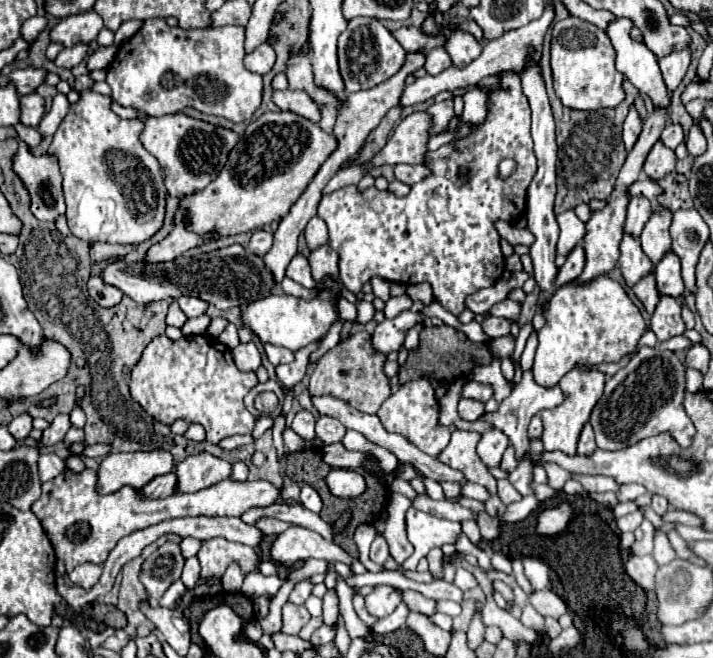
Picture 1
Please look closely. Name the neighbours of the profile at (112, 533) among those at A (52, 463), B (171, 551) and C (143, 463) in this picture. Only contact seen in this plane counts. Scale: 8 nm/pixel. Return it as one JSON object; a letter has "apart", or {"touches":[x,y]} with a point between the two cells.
{"A":{"touches":[55,477]},"B":"apart","C":{"touches":[114,490]}}

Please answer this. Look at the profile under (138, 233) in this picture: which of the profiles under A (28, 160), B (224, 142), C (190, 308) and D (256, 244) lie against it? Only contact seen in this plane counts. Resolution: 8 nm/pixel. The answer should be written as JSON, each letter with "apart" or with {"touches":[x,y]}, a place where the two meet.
{"A":{"touches":[62,178]},"B":{"touches":[153,156]},"C":"apart","D":"apart"}

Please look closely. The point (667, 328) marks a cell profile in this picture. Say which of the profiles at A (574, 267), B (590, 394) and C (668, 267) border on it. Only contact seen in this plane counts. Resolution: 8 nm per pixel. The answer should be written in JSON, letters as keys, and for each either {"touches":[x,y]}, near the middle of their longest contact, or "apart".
{"A":"apart","B":"apart","C":{"touches":[670,296]}}

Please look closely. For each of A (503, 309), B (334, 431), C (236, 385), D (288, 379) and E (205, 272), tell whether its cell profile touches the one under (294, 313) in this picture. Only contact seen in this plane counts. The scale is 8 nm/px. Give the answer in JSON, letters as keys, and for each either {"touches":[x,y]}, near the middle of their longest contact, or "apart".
{"A":"apart","B":"apart","C":"apart","D":{"touches":[308,344]},"E":{"touches":[259,299]}}

